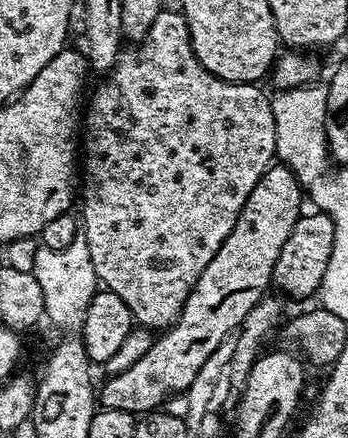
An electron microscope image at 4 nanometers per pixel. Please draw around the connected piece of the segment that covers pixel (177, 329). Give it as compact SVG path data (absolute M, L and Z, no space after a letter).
M273 164L268 167L262 180L254 184L254 192L250 192L230 236L222 240L222 248L214 252L214 260L210 260L202 276L198 276L198 284L194 284L176 321L153 341L150 352L146 352L146 356L142 356L138 364L126 368L126 372L118 372L103 379L104 387L99 387L98 398L107 409L131 410L133 414L140 416L163 407L160 405L175 390L184 392L190 384L194 384L194 376L198 376L198 368L202 368L202 364L210 360L214 348L218 348L218 344L222 344L222 340L226 340L226 336L242 324L246 312L250 312L250 308L254 308L254 304L258 304L260 299L269 293L272 286L272 273L278 264L278 256L282 256L282 244L290 240L290 232L294 232L294 224L302 216L300 194L302 198L301 184L296 179L296 173L289 166Z

